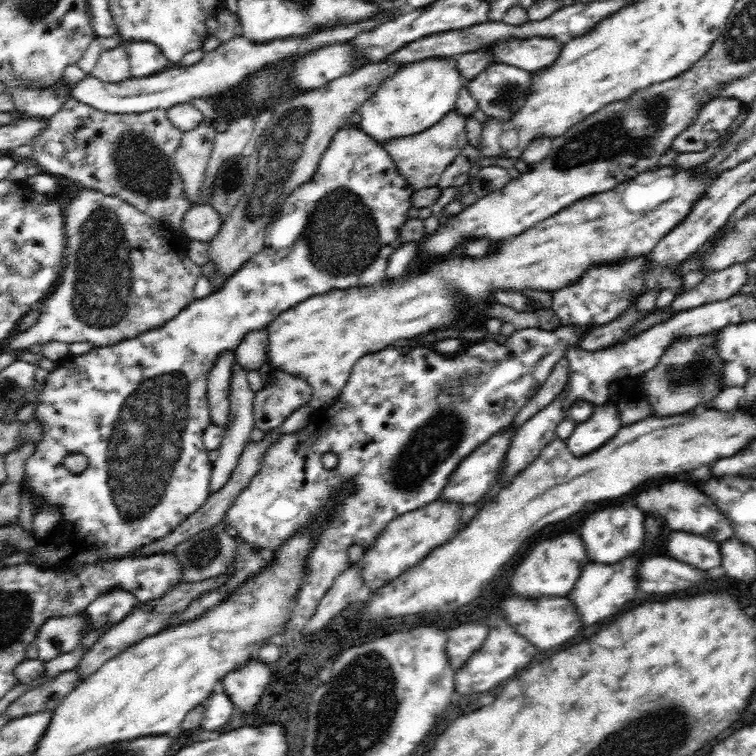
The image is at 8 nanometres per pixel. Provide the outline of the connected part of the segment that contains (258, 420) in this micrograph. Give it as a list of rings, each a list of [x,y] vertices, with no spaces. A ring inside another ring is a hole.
[[[274,368],[272,377],[274,377],[274,380],[266,383],[262,389],[255,392],[253,400],[255,425],[264,431],[280,426],[290,414],[294,414],[294,411],[302,408],[302,406],[310,405],[310,400],[312,400],[312,387],[304,376]]]

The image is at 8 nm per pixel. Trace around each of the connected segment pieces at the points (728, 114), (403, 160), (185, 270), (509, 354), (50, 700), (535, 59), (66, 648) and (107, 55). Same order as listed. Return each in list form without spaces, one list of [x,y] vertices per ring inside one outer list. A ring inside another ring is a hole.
[[[714,97],[696,116],[696,122],[684,130],[670,149],[679,152],[702,152],[734,124],[742,110],[743,102],[734,97]]]
[[[452,109],[446,113],[430,129],[408,136],[389,138],[379,142],[379,145],[389,154],[396,172],[413,190],[424,190],[437,186],[442,172],[460,156],[462,148],[467,145],[465,117]]]
[[[84,190],[84,192],[80,192],[78,198],[68,206],[68,210],[64,211],[63,217],[67,244],[62,275],[52,289],[52,292],[44,298],[41,305],[39,305],[38,311],[40,316],[37,317],[37,321],[35,321],[28,330],[14,332],[11,338],[8,337],[6,339],[6,346],[2,346],[1,352],[5,352],[4,350],[18,352],[28,349],[30,346],[34,346],[34,344],[43,345],[48,342],[89,342],[93,345],[93,348],[114,346],[114,344],[118,344],[118,342],[138,338],[140,334],[144,334],[144,332],[148,332],[148,330],[162,328],[166,322],[170,322],[172,318],[176,318],[178,314],[182,313],[182,310],[190,307],[197,300],[194,295],[194,286],[196,286],[198,278],[203,276],[201,263],[189,259],[188,253],[186,252],[186,245],[178,238],[177,234],[173,230],[168,229],[164,223],[156,222],[150,215],[134,208],[134,206],[116,196],[108,196],[107,194],[96,192],[95,190]]]
[[[567,324],[560,325],[558,328],[552,330],[544,330],[539,328],[525,328],[524,330],[517,330],[513,332],[512,336],[507,337],[506,341],[501,344],[495,340],[484,339],[476,343],[472,343],[470,348],[466,349],[455,357],[445,358],[443,354],[439,354],[435,350],[427,347],[415,347],[409,352],[403,353],[397,346],[390,346],[379,351],[374,351],[370,354],[362,355],[352,368],[347,383],[342,387],[341,393],[333,403],[334,416],[328,422],[328,430],[316,430],[314,434],[306,434],[302,432],[294,432],[284,436],[276,446],[272,446],[266,454],[264,454],[264,462],[262,462],[262,470],[252,478],[250,486],[238,496],[238,500],[234,502],[234,506],[229,510],[228,515],[218,525],[224,528],[224,525],[231,524],[237,528],[238,535],[244,538],[245,542],[251,545],[258,545],[262,550],[268,550],[271,554],[275,548],[285,539],[288,538],[296,529],[305,527],[309,520],[314,517],[314,514],[322,512],[323,506],[327,505],[334,497],[337,497],[337,492],[341,489],[341,484],[346,480],[354,481],[358,485],[358,492],[350,498],[344,498],[344,506],[340,508],[341,512],[335,515],[332,522],[324,524],[324,534],[318,540],[318,546],[312,550],[310,554],[310,566],[308,566],[308,574],[306,574],[306,582],[300,590],[300,596],[296,598],[296,604],[290,610],[290,618],[294,615],[302,615],[310,618],[313,615],[317,602],[322,599],[322,596],[328,592],[328,589],[334,584],[334,581],[351,566],[348,558],[348,549],[352,545],[358,545],[367,548],[369,544],[386,528],[386,525],[394,518],[418,510],[421,507],[428,506],[431,502],[437,500],[440,491],[444,488],[446,481],[454,469],[466,458],[472,454],[476,448],[480,448],[484,442],[488,442],[492,436],[496,436],[498,432],[505,430],[520,408],[523,407],[528,400],[530,400],[540,387],[549,378],[556,364],[566,356],[568,348],[576,348],[578,344],[584,340],[584,336],[590,332],[594,325],[576,325]],[[330,452],[338,456],[338,463],[334,468],[326,469],[322,463],[322,456]]]
[[[75,669],[62,673],[53,681],[48,681],[37,689],[27,691],[9,704],[1,715],[6,716],[9,721],[14,721],[36,712],[56,709],[65,695],[78,684]]]
[[[532,38],[531,40],[522,41],[510,41],[502,42],[502,44],[496,44],[496,46],[490,46],[486,51],[492,51],[496,62],[510,64],[521,68],[522,70],[534,73],[538,70],[546,70],[550,66],[556,64],[556,60],[560,58],[560,52],[562,52],[563,44],[557,42],[555,39],[542,39]]]
[[[85,612],[46,620],[33,643],[39,650],[38,658],[48,661],[74,650],[82,640],[86,627]]]
[[[123,41],[118,47],[100,53],[90,74],[106,83],[119,83],[126,79],[132,79],[127,44],[128,41]]]

